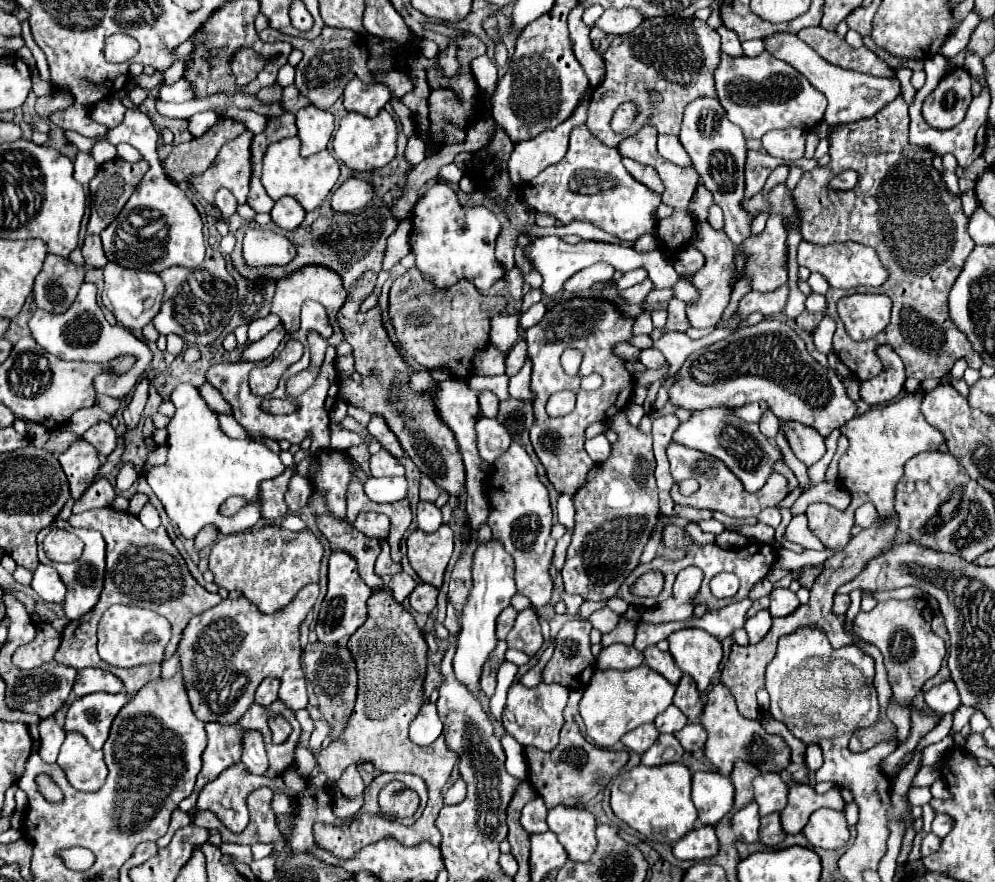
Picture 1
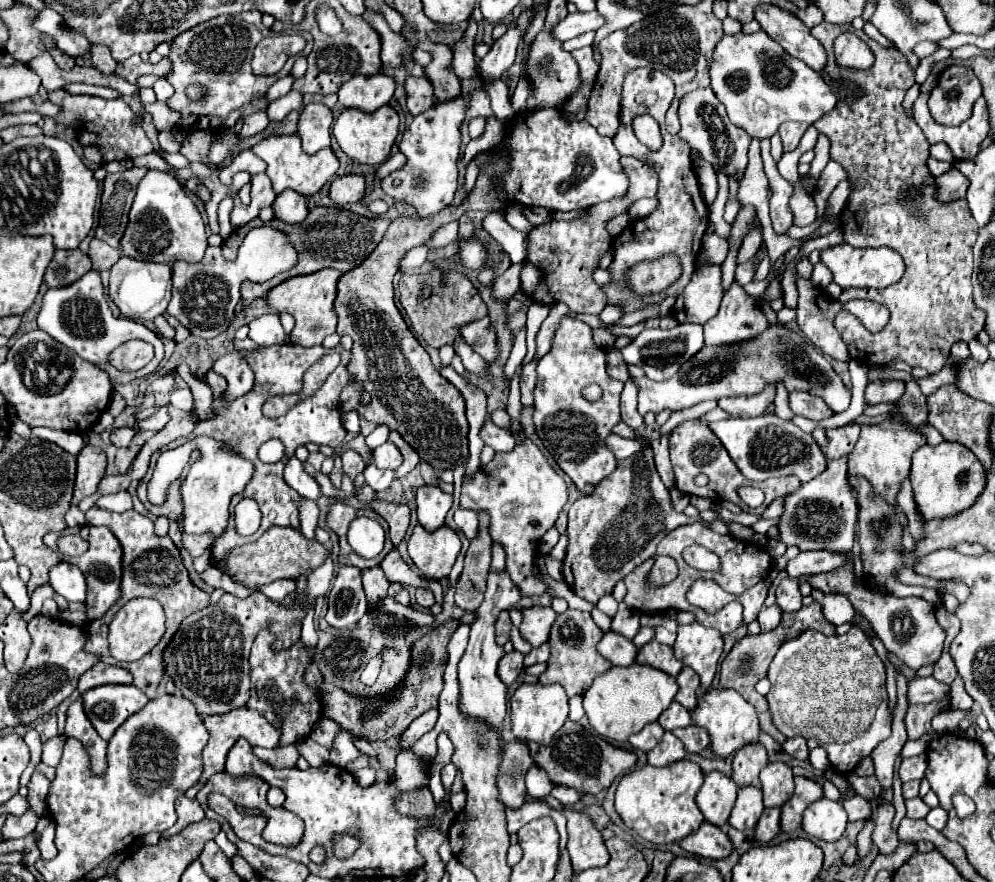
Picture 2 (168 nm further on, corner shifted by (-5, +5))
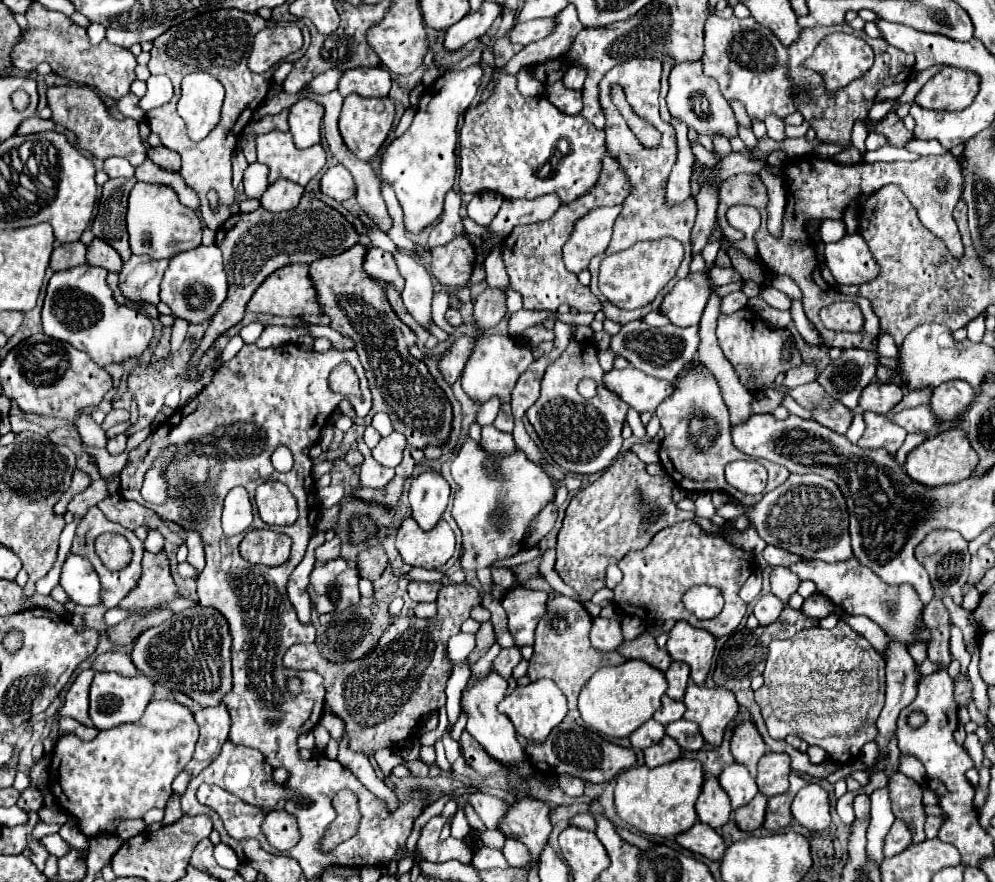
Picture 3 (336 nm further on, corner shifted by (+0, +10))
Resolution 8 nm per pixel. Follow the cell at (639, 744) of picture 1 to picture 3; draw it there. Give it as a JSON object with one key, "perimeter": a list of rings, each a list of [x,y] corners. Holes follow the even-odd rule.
{"perimeter":[[[649,720],[639,730],[635,730],[631,734],[631,744],[633,744],[633,748],[641,748],[643,750],[643,748],[649,748],[649,746],[657,744],[663,736],[665,736],[663,724],[655,722],[655,720]]]}

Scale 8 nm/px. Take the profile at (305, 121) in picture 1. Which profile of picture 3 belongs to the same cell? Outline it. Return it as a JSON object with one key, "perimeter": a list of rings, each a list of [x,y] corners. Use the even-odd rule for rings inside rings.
{"perimeter":[[[299,100],[289,110],[289,132],[293,134],[295,146],[309,148],[321,140],[323,106],[313,100]]]}

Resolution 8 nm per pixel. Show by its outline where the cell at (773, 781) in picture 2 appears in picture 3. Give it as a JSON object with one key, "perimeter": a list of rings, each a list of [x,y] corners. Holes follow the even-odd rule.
{"perimeter":[[[767,752],[757,766],[759,792],[765,796],[783,794],[789,788],[789,772],[791,772],[789,764],[791,764],[791,758],[787,754]]]}

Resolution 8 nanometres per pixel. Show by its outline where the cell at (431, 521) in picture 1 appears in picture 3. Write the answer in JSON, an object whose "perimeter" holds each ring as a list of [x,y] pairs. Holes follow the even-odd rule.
{"perimeter":[[[423,472],[413,478],[409,488],[411,516],[423,528],[431,530],[443,516],[449,502],[449,484],[439,472]]]}

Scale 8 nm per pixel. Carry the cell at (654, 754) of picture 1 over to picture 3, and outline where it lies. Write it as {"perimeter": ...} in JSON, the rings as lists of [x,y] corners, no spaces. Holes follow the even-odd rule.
{"perimeter":[[[665,736],[655,746],[645,748],[645,766],[649,766],[649,768],[673,762],[677,758],[681,758],[681,748],[679,748],[679,744],[671,736]]]}

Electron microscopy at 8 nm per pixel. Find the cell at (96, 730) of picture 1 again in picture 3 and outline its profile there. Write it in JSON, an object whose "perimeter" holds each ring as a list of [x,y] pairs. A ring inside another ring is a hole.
{"perimeter":[[[99,672],[95,676],[95,680],[93,680],[93,684],[91,684],[91,708],[89,708],[89,714],[91,714],[93,724],[99,730],[107,730],[107,728],[113,728],[113,726],[119,726],[119,724],[125,724],[125,722],[139,720],[143,716],[147,704],[153,698],[153,690],[155,690],[153,680],[145,678],[143,674],[125,678],[125,676],[119,676],[119,674],[103,674],[103,672]]]}

